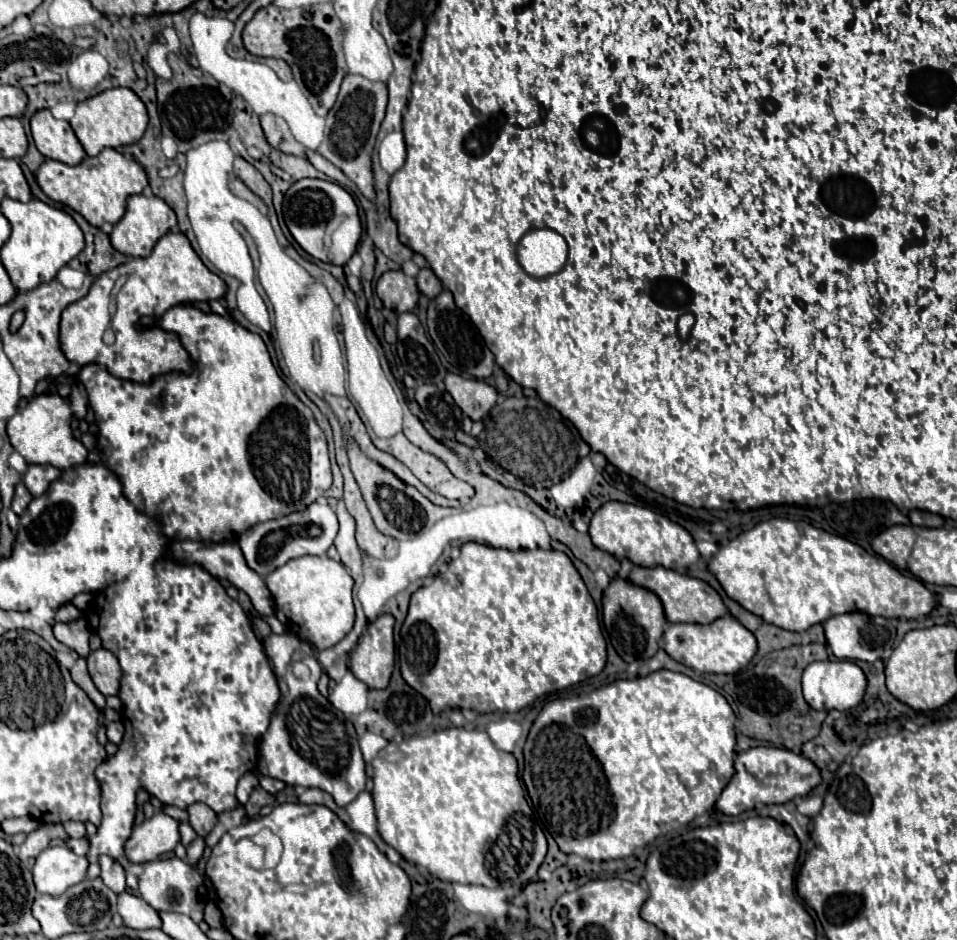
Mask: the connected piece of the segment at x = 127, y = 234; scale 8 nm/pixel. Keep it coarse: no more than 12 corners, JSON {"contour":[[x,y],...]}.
{"contour":[[134,195],[110,241],[116,251],[148,257],[176,229],[160,197]]}

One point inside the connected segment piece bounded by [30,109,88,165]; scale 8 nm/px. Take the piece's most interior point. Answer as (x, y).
(54, 139)

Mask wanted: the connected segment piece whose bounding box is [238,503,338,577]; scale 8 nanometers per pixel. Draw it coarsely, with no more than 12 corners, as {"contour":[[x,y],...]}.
{"contour":[[304,511],[250,527],[238,545],[260,577],[290,559],[324,555],[336,513]]}

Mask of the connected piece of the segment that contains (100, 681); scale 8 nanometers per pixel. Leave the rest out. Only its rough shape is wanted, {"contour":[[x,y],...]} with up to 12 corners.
{"contour":[[106,649],[90,653],[88,673],[104,697],[118,695],[122,671]]}

